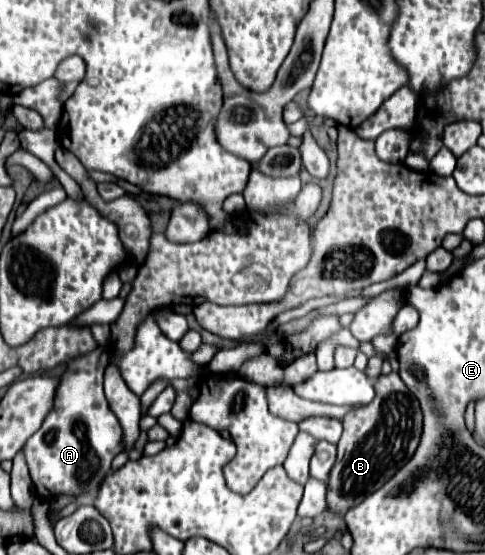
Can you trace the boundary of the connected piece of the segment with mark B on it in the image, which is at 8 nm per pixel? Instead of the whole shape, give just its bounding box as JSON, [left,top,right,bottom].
[327,373,421,513]

